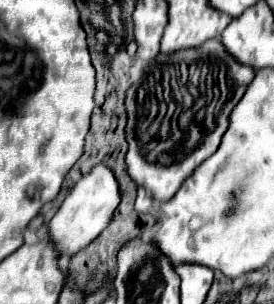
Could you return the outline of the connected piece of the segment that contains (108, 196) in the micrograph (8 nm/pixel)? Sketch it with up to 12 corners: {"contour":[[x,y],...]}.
{"contour":[[96,165],[50,221],[50,241],[76,255],[120,203],[114,171]]}

